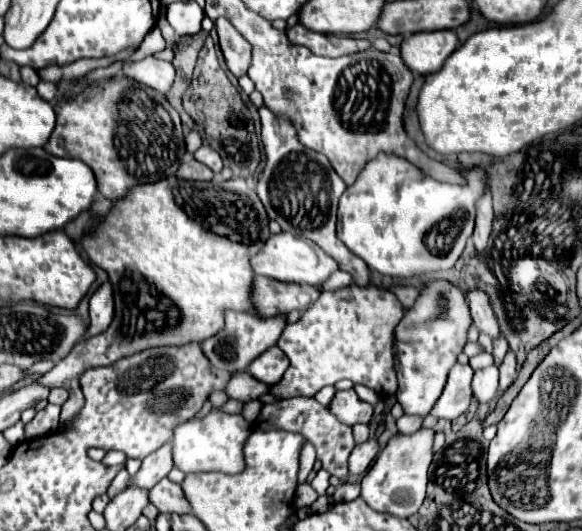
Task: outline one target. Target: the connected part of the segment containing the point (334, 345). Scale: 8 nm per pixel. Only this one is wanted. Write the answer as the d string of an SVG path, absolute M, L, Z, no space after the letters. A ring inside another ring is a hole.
M347 286L339 288L337 292L323 292L309 308L303 312L295 324L287 324L277 346L287 354L291 360L287 372L283 374L277 386L271 386L269 394L277 398L289 396L315 396L323 386L335 384L343 378L353 380L355 384L363 384L375 390L379 396L393 396L397 392L397 372L395 372L395 358L393 358L393 344L395 344L395 328L405 316L405 308L397 300L397 296L389 290L375 288L375 286Z

